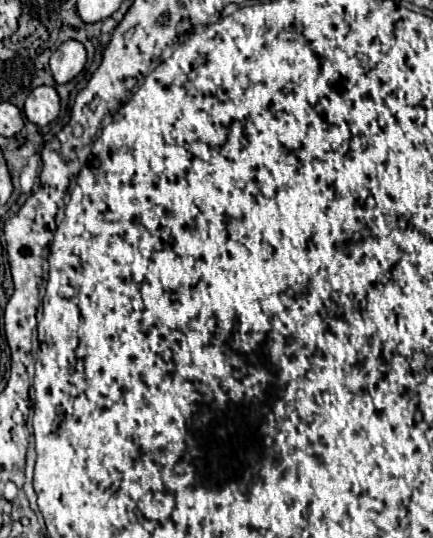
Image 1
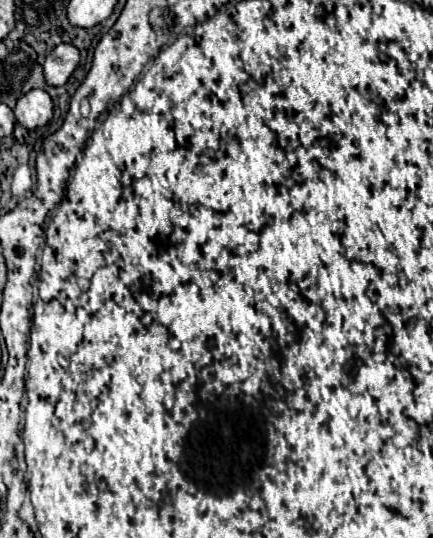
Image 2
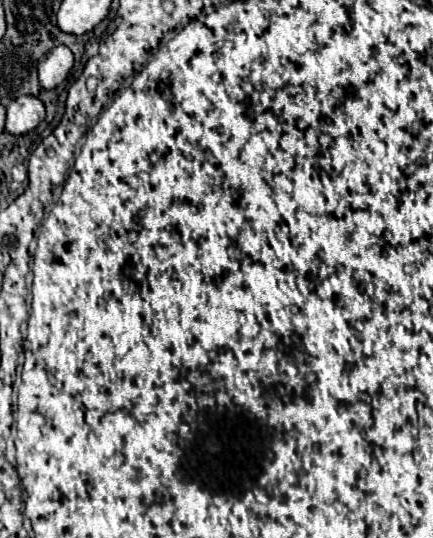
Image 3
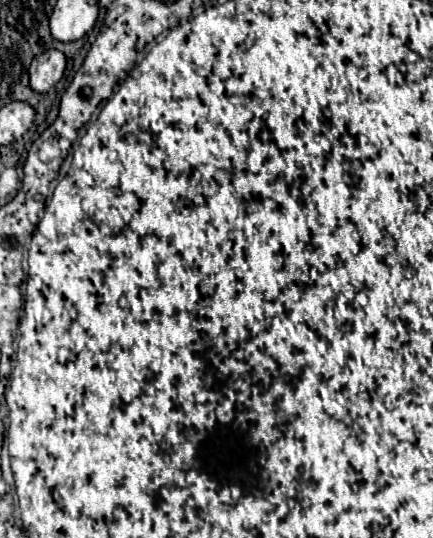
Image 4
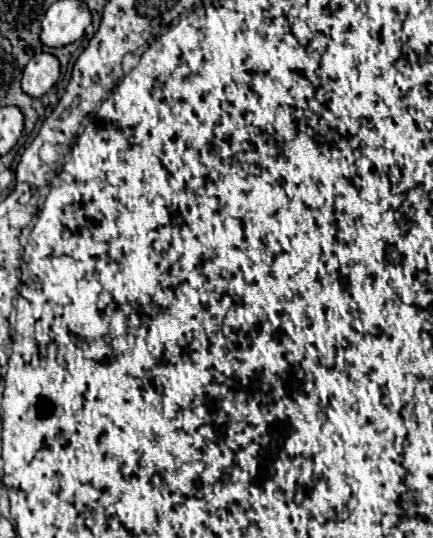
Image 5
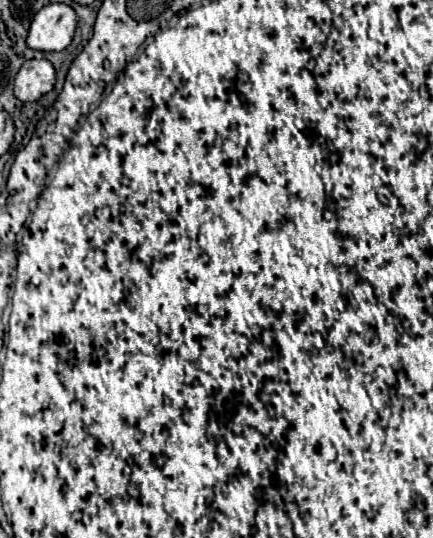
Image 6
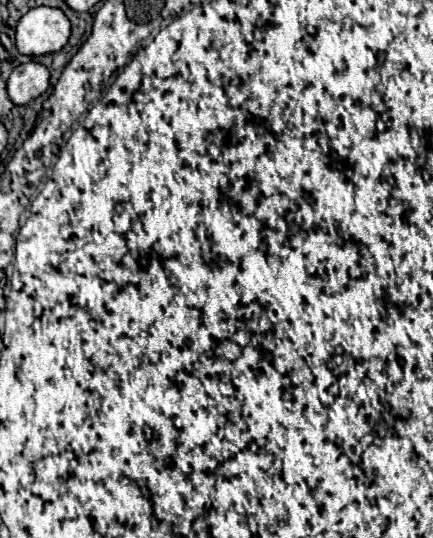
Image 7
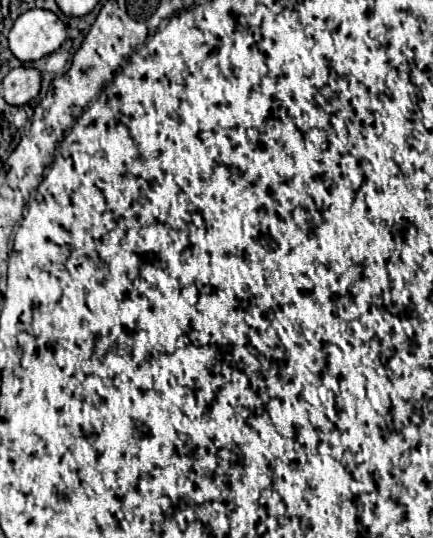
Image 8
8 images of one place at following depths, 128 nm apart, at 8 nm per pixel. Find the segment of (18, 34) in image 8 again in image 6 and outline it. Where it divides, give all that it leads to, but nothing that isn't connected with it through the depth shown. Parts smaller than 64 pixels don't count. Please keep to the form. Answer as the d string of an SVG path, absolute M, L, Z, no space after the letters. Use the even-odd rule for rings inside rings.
M48 4L40 12L34 14L26 46L32 50L64 50L74 36L76 14L66 4Z

